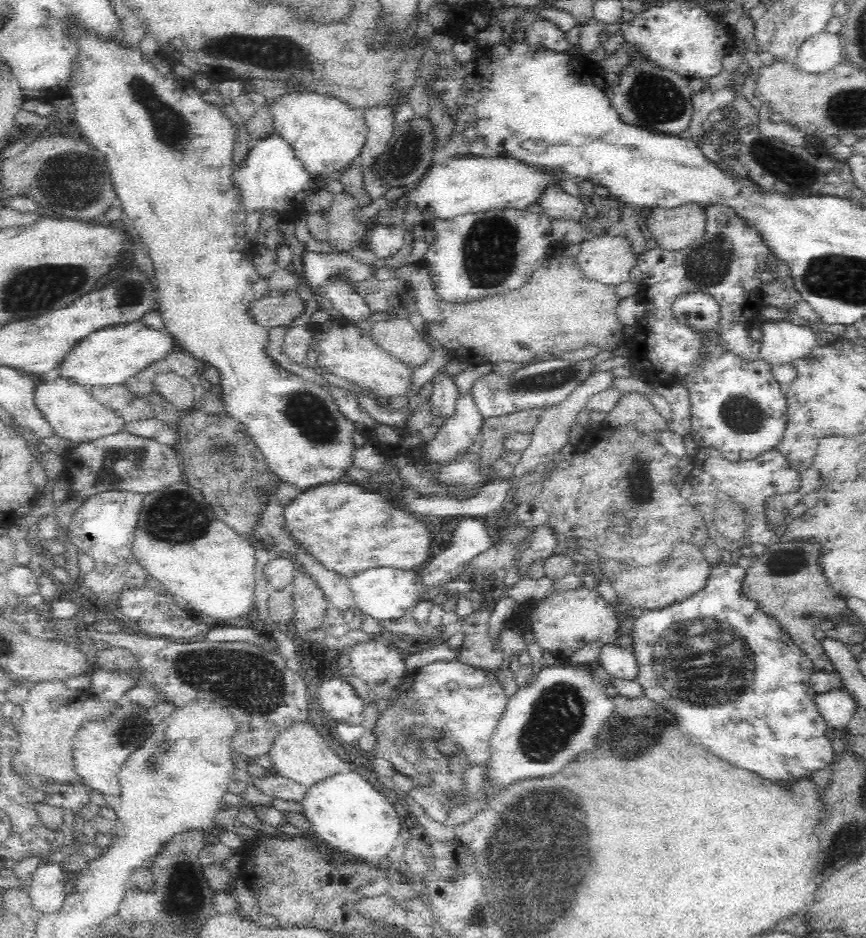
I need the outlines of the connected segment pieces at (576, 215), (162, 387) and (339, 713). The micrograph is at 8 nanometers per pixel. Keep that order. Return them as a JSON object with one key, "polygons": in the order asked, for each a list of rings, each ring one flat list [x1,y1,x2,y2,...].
{"polygons":[[[552,186,546,190,538,204,551,219,585,222,584,204,580,198,564,192,560,187]],[[174,372,160,373,154,377,153,390,166,399,166,404,175,407,180,413,195,409,192,395,194,386]],[[339,674,320,684,320,690,314,694,313,701,320,710,338,722,360,724,364,720,362,712,366,703,356,694,350,682,339,678]]]}

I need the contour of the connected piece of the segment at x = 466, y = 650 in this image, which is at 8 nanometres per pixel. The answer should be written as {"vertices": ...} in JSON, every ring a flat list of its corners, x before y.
{"vertices":[[485,605,480,610,472,612,470,616,459,618,460,628,464,631,464,641,462,646,459,647,461,650,459,661,479,669,496,672,498,668,503,668,506,665,506,660,499,645,498,637,492,638,488,633,492,610,493,607,486,607]]}

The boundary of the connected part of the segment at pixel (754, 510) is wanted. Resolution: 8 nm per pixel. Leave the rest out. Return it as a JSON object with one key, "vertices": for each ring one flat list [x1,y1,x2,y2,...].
{"vertices":[[700,447,698,453,693,457,693,468,685,476,685,480,690,482,692,493,687,501,694,507,706,522,714,516,713,502,714,494,718,491,726,492,734,497,736,501,744,503,747,510,755,516,751,521,750,537,740,542,740,546,750,547,753,544,765,545,765,547,778,543,787,530,787,521,782,524,771,526,769,516,766,515,766,500,788,494,788,492,798,492,800,488,800,473,790,466,790,461,778,450,770,450,754,460,740,460,740,462,728,462,715,448]]}

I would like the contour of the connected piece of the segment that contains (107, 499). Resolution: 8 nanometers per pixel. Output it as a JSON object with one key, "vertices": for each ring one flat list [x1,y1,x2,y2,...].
{"vertices":[[126,491,99,492,76,508,69,525,70,538,81,553,86,550,96,562,96,584,86,584,85,591,90,591,96,600,92,607,105,602,117,602,121,593,135,589,144,589,148,582,146,569,133,556,131,545,135,540,139,516,145,495]]}

